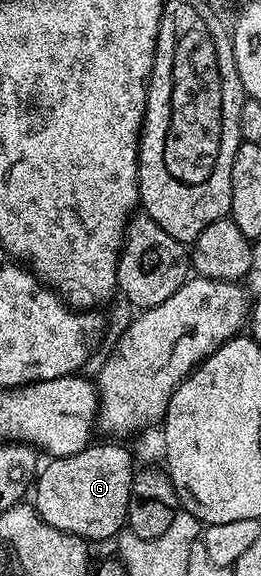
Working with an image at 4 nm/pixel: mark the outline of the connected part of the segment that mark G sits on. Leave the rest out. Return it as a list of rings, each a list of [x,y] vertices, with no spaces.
[[[92,444],[87,449],[77,452],[73,456],[51,458],[38,471],[33,483],[33,505],[41,520],[53,528],[66,534],[76,534],[78,538],[99,542],[102,538],[114,539],[124,529],[127,521],[127,509],[131,499],[131,483],[135,481],[136,467],[131,467],[133,454],[123,446],[98,446]]]

